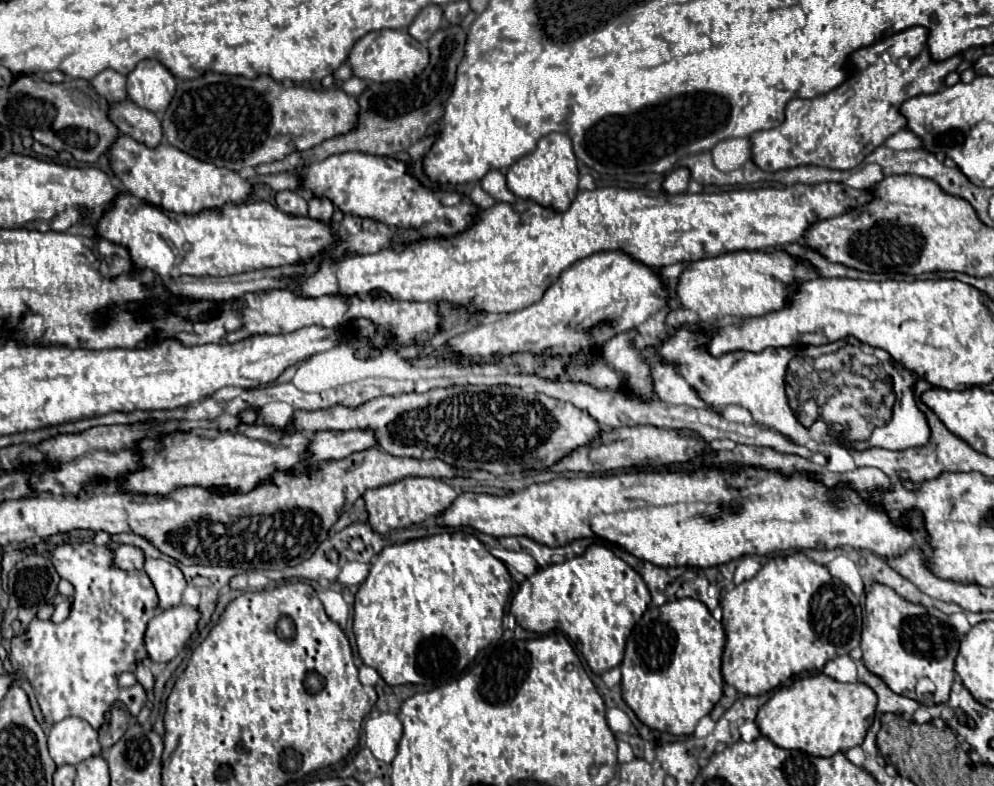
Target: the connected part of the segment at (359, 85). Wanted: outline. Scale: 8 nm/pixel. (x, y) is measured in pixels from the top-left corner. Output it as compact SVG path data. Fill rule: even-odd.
M355 76L341 84L341 90L347 92L347 94L351 94L351 96L359 96L359 92L363 92L363 88L365 88L365 82L359 80L359 78L355 78Z

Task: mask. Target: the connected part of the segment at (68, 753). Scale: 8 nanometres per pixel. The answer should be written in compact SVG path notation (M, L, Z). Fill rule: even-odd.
M67 718L49 730L49 754L57 766L77 766L101 754L97 730L83 718Z

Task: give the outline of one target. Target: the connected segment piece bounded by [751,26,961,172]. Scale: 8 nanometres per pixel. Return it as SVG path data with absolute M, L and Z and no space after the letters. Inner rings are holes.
M915 26L853 52L851 60L857 60L859 70L855 70L845 84L811 100L791 100L781 126L759 130L751 136L751 160L761 170L777 172L803 164L835 170L855 168L855 164L861 164L887 136L905 128L899 104L913 96L933 94L945 88L945 76L959 66L961 56L943 62L931 60L927 52L927 30Z

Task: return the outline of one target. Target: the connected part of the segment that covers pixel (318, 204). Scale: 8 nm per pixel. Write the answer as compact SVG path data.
M315 198L309 200L309 218L313 218L313 220L319 220L319 222L327 224L331 220L333 210L335 208L329 200L315 200Z

